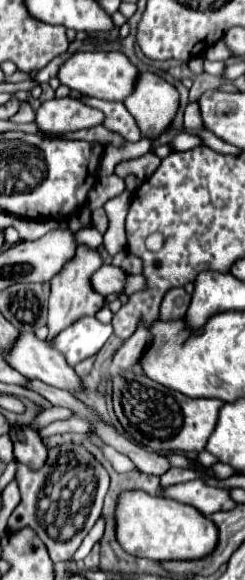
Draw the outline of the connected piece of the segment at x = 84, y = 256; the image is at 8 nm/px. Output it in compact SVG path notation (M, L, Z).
M80 244L76 248L76 258L72 258L72 262L68 262L68 266L64 266L64 270L60 274L56 274L56 278L52 278L52 292L50 292L50 308L48 308L48 340L52 340L60 330L64 330L66 326L70 326L72 322L76 322L82 316L94 316L102 306L106 306L106 298L102 294L96 294L96 290L92 290L92 274L102 266L102 256L96 248L90 248L86 244Z

